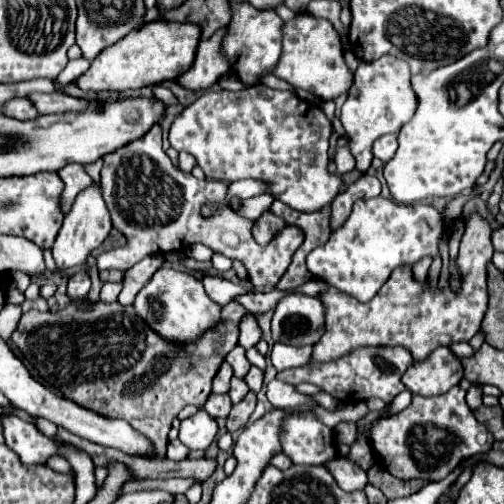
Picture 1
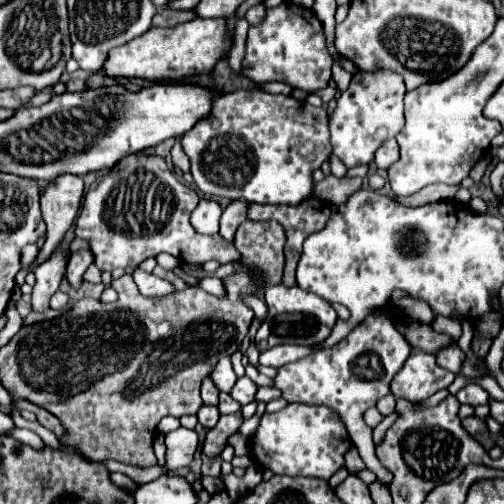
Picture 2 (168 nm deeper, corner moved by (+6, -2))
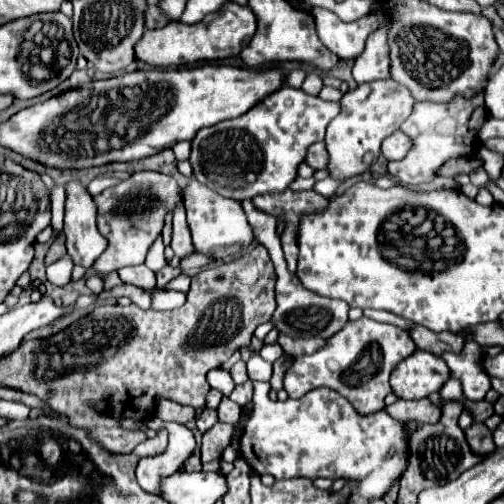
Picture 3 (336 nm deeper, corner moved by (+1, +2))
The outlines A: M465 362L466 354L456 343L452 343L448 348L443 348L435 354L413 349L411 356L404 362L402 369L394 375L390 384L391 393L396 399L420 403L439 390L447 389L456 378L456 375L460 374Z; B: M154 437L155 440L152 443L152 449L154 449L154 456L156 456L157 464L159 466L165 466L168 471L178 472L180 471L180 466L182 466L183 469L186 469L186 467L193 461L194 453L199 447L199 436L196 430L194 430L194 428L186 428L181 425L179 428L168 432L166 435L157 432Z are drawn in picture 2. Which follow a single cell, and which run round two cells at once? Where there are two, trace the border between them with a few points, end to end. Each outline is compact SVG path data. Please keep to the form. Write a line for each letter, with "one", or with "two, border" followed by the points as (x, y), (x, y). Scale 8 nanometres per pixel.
A: two, border (435, 354), (436, 362), (440, 366), (456, 374)
B: two, border (166, 435), (164, 437), (165, 465)

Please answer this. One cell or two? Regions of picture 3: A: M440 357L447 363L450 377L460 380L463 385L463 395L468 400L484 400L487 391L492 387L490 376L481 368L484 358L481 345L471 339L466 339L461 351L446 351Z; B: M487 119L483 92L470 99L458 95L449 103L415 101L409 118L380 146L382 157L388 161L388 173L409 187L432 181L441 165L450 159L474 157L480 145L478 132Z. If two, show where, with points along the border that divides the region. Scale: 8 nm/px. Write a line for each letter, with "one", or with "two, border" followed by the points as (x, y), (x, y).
A: one
B: two, border (399, 129), (409, 137), (412, 146), (400, 159), (388, 161)

